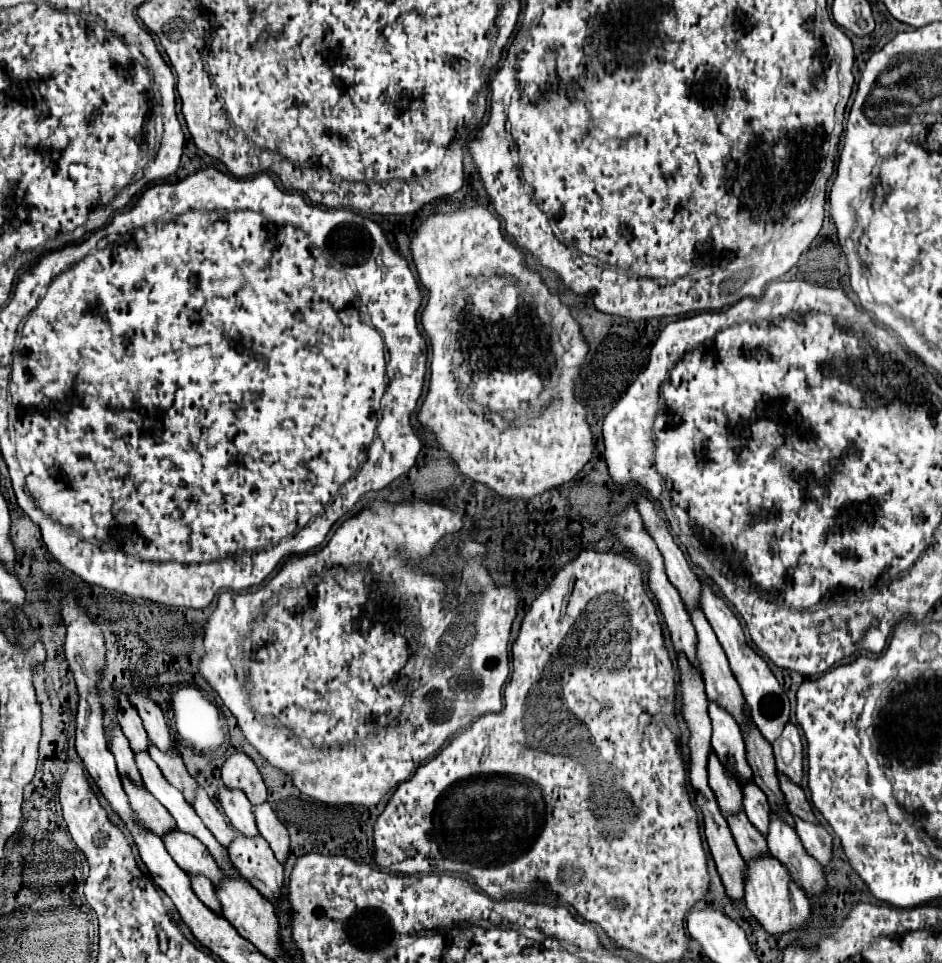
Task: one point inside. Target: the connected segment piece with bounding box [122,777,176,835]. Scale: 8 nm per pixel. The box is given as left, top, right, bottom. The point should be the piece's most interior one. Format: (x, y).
(143, 804)

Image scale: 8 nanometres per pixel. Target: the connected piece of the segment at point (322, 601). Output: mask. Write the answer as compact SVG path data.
M372 501L358 515L346 519L334 531L332 539L324 549L288 561L286 567L260 591L256 593L226 591L220 595L218 607L206 623L204 633L206 655L200 661L200 673L210 683L210 687L220 695L220 699L232 711L232 715L238 719L238 725L248 743L252 743L270 765L290 773L300 793L330 805L366 805L366 807L376 805L378 801L382 801L386 793L394 791L402 781L408 781L426 759L436 755L452 735L468 727L474 721L474 717L478 719L484 713L500 713L500 709L503 709L502 691L510 675L510 658L506 647L509 643L512 621L516 617L518 599L510 587L496 587L494 581L490 579L488 571L482 565L482 555L486 553L486 547L474 539L460 541L460 555L470 557L472 561L462 569L454 585L452 593L454 603L450 607L444 605L446 585L438 577L424 575L404 567L408 559L422 559L430 555L430 551L440 543L440 539L454 537L460 533L460 529L462 515L452 513L448 507L442 507L438 503L406 501L392 505Z

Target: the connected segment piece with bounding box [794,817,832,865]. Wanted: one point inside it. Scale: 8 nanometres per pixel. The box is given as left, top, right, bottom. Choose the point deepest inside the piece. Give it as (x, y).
(815, 838)

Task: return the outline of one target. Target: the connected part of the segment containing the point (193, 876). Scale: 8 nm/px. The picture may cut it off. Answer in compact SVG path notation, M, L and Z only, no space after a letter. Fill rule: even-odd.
M188 873L188 877L190 877L190 883L192 883L192 889L194 889L196 897L206 907L210 907L212 911L218 911L220 913L220 905L216 905L216 897L212 897L212 881L208 877L198 875L198 873Z

